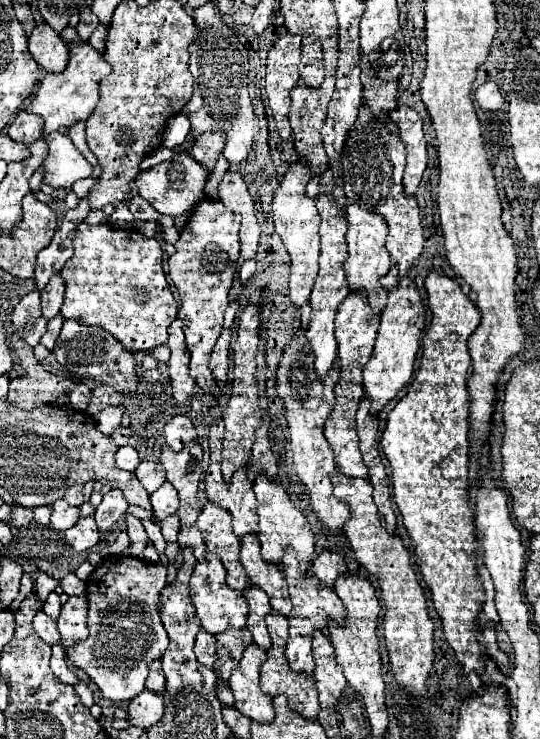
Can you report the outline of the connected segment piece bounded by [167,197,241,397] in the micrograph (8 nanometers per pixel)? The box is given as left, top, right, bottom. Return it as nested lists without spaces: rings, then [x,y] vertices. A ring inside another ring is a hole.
[[[201,199],[195,207],[193,207],[193,215],[187,217],[187,225],[181,229],[181,237],[175,243],[177,253],[173,257],[169,257],[169,279],[173,281],[179,299],[181,299],[181,307],[179,307],[179,319],[183,319],[183,331],[187,337],[187,349],[191,353],[191,377],[195,379],[195,383],[203,389],[203,391],[213,391],[215,397],[219,397],[219,387],[215,385],[213,373],[209,369],[209,355],[211,349],[215,345],[215,341],[221,335],[223,329],[223,313],[227,309],[227,295],[229,289],[233,285],[233,277],[235,277],[235,263],[233,259],[239,259],[239,215],[235,215],[233,211],[229,211],[221,201],[217,199]]]

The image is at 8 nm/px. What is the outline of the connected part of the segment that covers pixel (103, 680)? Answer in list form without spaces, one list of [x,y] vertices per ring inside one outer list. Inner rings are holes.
[[[107,557],[87,579],[89,637],[67,649],[71,665],[83,669],[101,689],[105,699],[129,701],[145,689],[151,661],[161,659],[169,645],[159,619],[159,593],[167,585],[167,569],[135,557]]]

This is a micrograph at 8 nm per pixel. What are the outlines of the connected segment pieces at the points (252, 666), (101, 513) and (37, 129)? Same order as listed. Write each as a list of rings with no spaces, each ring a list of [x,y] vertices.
[[[251,643],[229,677],[229,685],[235,693],[235,707],[253,721],[271,723],[273,721],[273,701],[259,687],[259,669],[267,659],[265,651]]]
[[[111,489],[107,495],[103,495],[103,501],[97,507],[97,511],[95,511],[95,519],[97,519],[99,531],[107,533],[109,527],[115,521],[119,521],[119,517],[125,515],[127,507],[129,505],[127,505],[127,501],[125,501],[125,497],[123,497],[123,493],[119,489]]]
[[[21,111],[15,115],[13,123],[7,127],[7,135],[13,141],[21,141],[25,145],[31,145],[37,141],[43,133],[43,119],[39,115],[31,115],[27,111]]]

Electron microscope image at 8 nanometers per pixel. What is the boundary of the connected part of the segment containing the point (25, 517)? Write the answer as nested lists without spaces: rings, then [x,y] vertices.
[[[13,503],[11,507],[13,507],[13,511],[11,511],[9,519],[5,521],[9,527],[17,527],[19,529],[19,527],[25,527],[25,525],[29,525],[33,521],[33,509],[21,507],[17,503]]]

